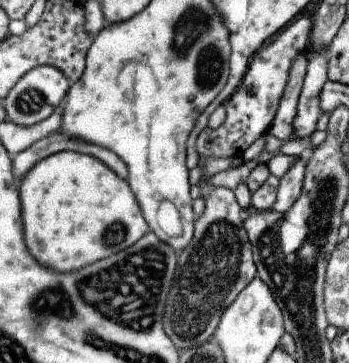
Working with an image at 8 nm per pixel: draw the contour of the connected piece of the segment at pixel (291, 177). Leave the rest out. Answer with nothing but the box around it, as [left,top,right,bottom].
[270,160,304,214]

